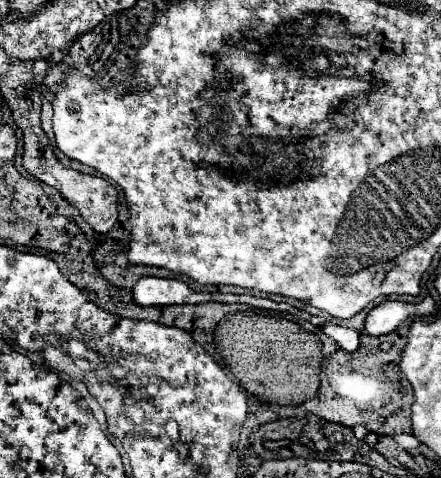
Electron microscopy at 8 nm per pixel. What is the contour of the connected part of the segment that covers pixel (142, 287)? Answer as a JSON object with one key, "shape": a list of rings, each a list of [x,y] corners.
{"shape":[[[144,276],[134,286],[134,300],[140,306],[150,304],[196,304],[196,302],[242,302],[248,304],[248,294],[222,294],[222,292],[194,292],[176,278]]]}

